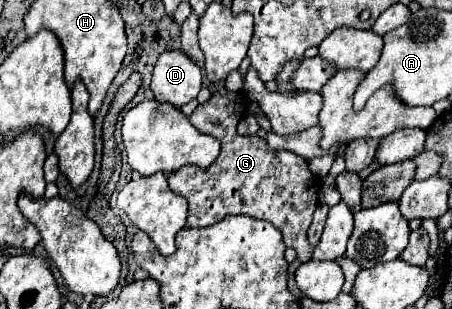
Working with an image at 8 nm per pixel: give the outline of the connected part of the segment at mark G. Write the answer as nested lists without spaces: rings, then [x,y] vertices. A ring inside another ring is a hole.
[[[225,88],[215,92],[207,104],[199,104],[195,108],[189,118],[191,124],[201,134],[217,138],[221,142],[221,154],[205,170],[191,166],[169,174],[169,188],[189,202],[187,228],[205,228],[217,224],[229,214],[245,214],[251,218],[269,220],[285,234],[285,244],[297,250],[297,260],[309,262],[313,256],[313,246],[307,242],[307,228],[319,204],[323,180],[309,170],[301,156],[287,150],[269,150],[267,142],[257,134],[239,136],[235,128],[243,116],[243,110],[245,100],[241,100],[241,92],[229,92]]]

